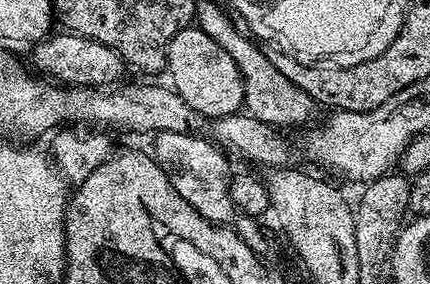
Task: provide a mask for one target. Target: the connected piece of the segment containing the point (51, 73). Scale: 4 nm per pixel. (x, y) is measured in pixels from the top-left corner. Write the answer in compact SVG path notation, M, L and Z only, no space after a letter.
M52 33L47 38L40 39L30 48L32 63L30 66L40 76L69 87L97 87L100 89L110 88L122 80L119 78L122 77L123 71L125 72L124 61L109 45L84 35L62 34Z

